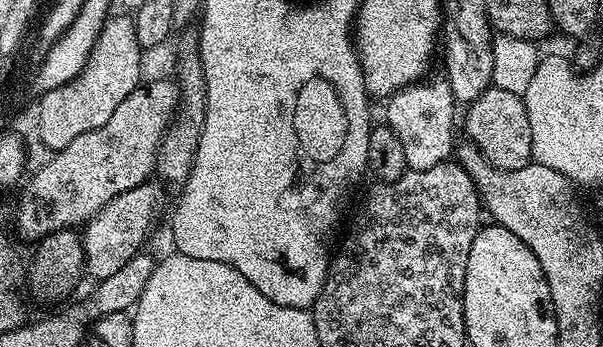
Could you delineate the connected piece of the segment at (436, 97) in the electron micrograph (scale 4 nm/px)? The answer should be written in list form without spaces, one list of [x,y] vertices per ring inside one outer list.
[[[439,77],[432,83],[420,81],[409,87],[402,87],[386,100],[386,126],[397,133],[397,141],[401,141],[405,152],[405,161],[412,171],[433,169],[433,165],[441,165],[452,158],[457,147],[455,139],[455,110],[457,104],[451,86],[446,78]]]

